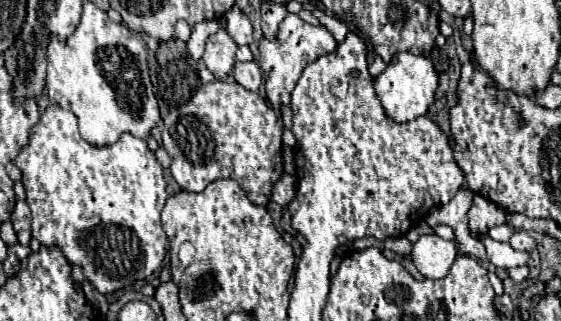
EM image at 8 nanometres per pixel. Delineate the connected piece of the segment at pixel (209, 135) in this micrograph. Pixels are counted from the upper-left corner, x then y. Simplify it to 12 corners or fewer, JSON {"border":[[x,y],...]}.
{"border":[[202,84],[164,118],[184,192],[220,178],[266,206],[282,122],[258,92]]}

